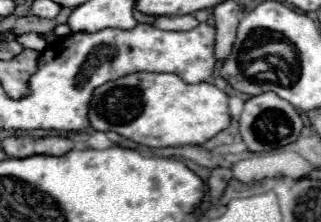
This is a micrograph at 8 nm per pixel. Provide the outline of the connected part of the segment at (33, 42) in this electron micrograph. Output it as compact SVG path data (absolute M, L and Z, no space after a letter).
M30 31L30 33L22 33L16 37L16 41L22 45L22 47L28 47L28 49L38 49L38 51L44 51L44 37L40 37L38 33Z

